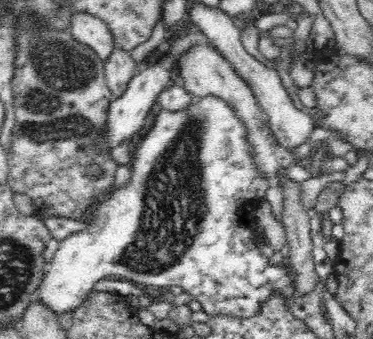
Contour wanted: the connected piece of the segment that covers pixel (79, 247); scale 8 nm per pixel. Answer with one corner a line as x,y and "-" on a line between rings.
191,93
190,101
182,109
159,108
159,112
153,116
151,128
131,146
131,162
129,162
129,182
127,184
117,184
109,194
99,198
99,202
89,210
87,222
83,228
72,232
63,240
59,241
59,248
47,264
44,278
36,293
36,297
43,303
49,305
57,314
63,312
73,312
83,301
87,300
93,285
101,278
108,276
118,276
122,280
130,280
135,285
145,284
145,286
155,286
155,288
167,289
167,286
179,286
185,294
193,296
201,304
201,310
207,316
230,316
230,318
255,318
263,312
263,306
267,300
273,296
278,296
282,300
282,306
287,311
291,310
291,300
297,298
297,283
295,283
295,274
286,262
273,264
271,258
267,258
261,252
261,241
258,239
257,222
255,221
254,210
262,199
267,196
269,190
269,177
261,173
261,167
255,161
254,146
250,142
249,129
243,121
243,117
233,109
223,97
219,95
193,95

